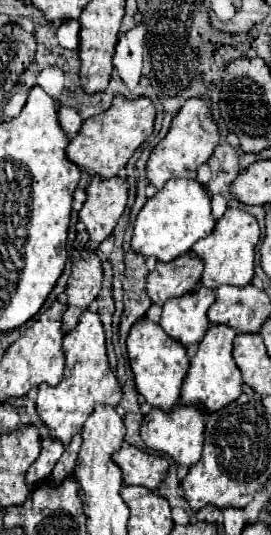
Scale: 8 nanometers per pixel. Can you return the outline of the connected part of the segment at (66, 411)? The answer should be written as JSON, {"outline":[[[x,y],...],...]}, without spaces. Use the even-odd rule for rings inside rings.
{"outline":[[[86,310],[80,316],[76,328],[64,336],[62,348],[66,352],[64,378],[58,382],[58,386],[38,386],[36,406],[40,418],[52,430],[52,436],[62,440],[62,444],[66,446],[72,440],[72,436],[82,430],[96,402],[118,406],[122,398],[122,386],[116,378],[116,372],[110,370],[110,362],[106,354],[106,334],[98,312]]]}

